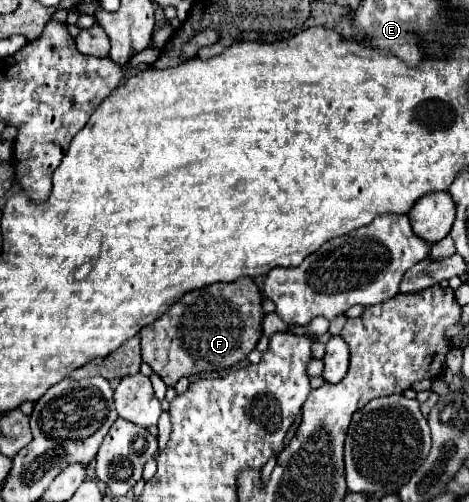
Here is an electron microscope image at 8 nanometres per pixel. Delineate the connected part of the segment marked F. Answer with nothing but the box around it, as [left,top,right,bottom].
[142,277,264,387]

